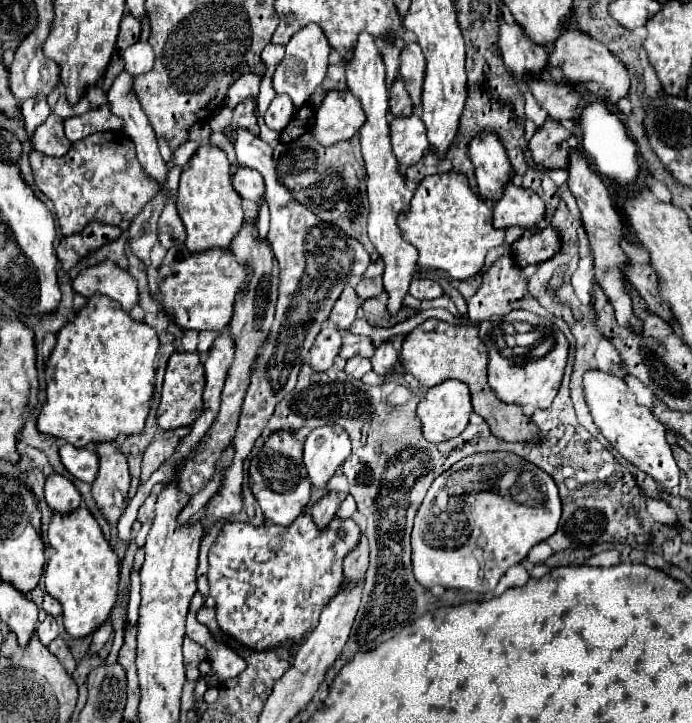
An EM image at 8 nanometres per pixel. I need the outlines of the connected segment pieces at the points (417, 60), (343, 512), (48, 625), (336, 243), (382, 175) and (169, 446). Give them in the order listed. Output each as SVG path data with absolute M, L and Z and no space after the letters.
M409 42L401 50L401 78L407 86L407 90L421 90L423 76L425 76L425 56L419 48L419 44Z
M348 495L338 509L336 516L340 518L350 518L357 510L356 502L351 495Z
M47 616L41 624L39 624L39 628L37 628L37 636L39 636L39 640L47 646L49 642L53 642L55 638L57 638L57 622L51 618L51 616Z
M239 128L235 132L233 146L235 146L239 164L259 170L261 176L265 178L265 186L267 186L265 196L267 196L269 210L271 210L271 228L267 234L267 242L271 244L271 250L279 262L281 282L279 282L275 322L269 332L269 338L265 340L253 364L251 384L249 384L249 390L243 402L239 428L233 438L235 460L233 460L233 466L225 470L225 478L221 484L223 488L209 500L205 508L205 520L203 520L205 530L209 530L217 518L239 512L243 508L243 500L241 500L243 460L247 458L247 454L253 448L253 442L259 438L261 430L271 418L277 402L283 400L285 394L289 394L295 388L297 374L301 370L303 360L309 354L309 348L315 342L315 336L319 334L323 322L329 318L343 286L349 282L351 264L353 264L353 270L365 270L367 264L371 264L369 254L363 248L363 244L347 236L341 228L335 228L319 220L307 206L299 204L291 196L291 192L279 182L275 164L273 164L273 148L269 144L255 138L247 130Z
M367 32L359 34L359 40L353 50L353 58L345 64L345 78L347 88L361 100L363 110L367 114L367 122L361 128L361 146L363 146L363 160L367 168L367 196L369 196L369 240L373 242L375 250L385 262L383 270L383 284L385 292L389 294L387 310L391 314L397 314L403 308L403 300L409 292L409 282L413 278L413 272L417 268L417 248L407 244L403 240L401 228L397 224L399 214L409 212L411 208L411 196L413 192L407 188L401 172L397 170L397 158L391 150L389 140L389 122L387 122L387 88L385 88L385 66L379 52L379 46L375 38Z
M175 428L175 430L163 430L157 432L153 442L143 452L143 466L141 466L141 482L147 482L149 476L167 460L171 460L175 448L179 446L179 440L189 434L189 428Z

